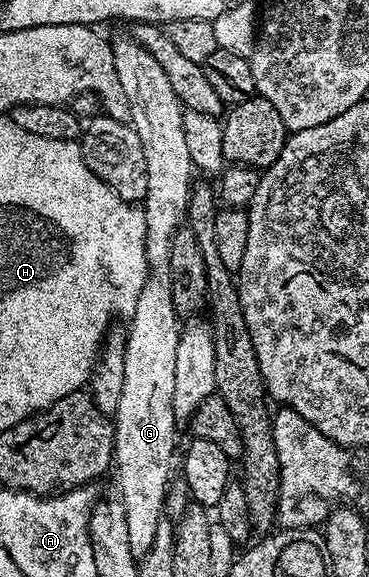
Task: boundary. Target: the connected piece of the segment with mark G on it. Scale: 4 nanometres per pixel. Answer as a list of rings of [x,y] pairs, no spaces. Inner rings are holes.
[[[129,35],[122,36],[117,41],[116,39],[113,41],[112,47],[114,49],[114,61],[116,62],[116,74],[120,78],[120,85],[124,88],[125,97],[128,98],[128,102],[130,103],[130,123],[133,124],[134,129],[136,130],[136,134],[140,134],[140,142],[144,146],[144,162],[148,162],[148,190],[146,191],[146,199],[144,201],[144,211],[146,213],[146,261],[149,262],[150,266],[150,276],[153,278],[147,279],[146,282],[146,288],[142,292],[142,297],[138,299],[138,302],[136,304],[136,310],[134,311],[132,319],[129,321],[130,324],[130,336],[129,332],[128,335],[125,337],[124,340],[124,349],[125,352],[123,354],[123,366],[124,366],[124,380],[123,380],[123,390],[120,393],[120,404],[119,404],[119,410],[115,415],[112,417],[112,423],[114,425],[114,458],[112,461],[112,468],[113,471],[116,473],[118,471],[118,492],[117,495],[120,497],[120,501],[122,504],[126,507],[127,512],[127,522],[128,522],[128,535],[129,535],[129,545],[131,547],[131,553],[133,556],[137,558],[141,558],[148,554],[149,550],[152,548],[152,544],[154,541],[156,541],[156,530],[160,522],[164,518],[164,513],[167,511],[166,509],[166,494],[170,491],[170,486],[172,483],[172,477],[170,477],[170,467],[173,466],[173,464],[176,464],[176,458],[174,462],[174,427],[176,427],[176,421],[174,418],[174,411],[172,410],[172,389],[176,386],[176,348],[180,346],[180,315],[176,311],[176,309],[173,306],[173,298],[172,298],[172,290],[170,289],[170,268],[169,268],[169,250],[172,246],[173,242],[173,236],[178,232],[179,228],[183,227],[184,221],[187,219],[186,215],[186,207],[189,206],[189,198],[190,198],[190,191],[192,187],[192,179],[190,180],[190,175],[195,175],[196,169],[193,164],[192,158],[189,157],[188,154],[188,147],[187,143],[185,142],[185,134],[184,134],[184,118],[183,113],[184,109],[182,107],[182,103],[178,101],[176,98],[176,90],[172,90],[172,82],[168,82],[168,74],[164,74],[163,68],[160,67],[160,62],[156,62],[156,58],[152,58],[152,54],[148,54],[148,50],[144,50],[144,46],[140,46],[138,43],[136,43]]]

